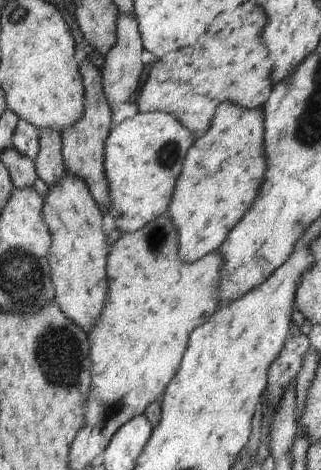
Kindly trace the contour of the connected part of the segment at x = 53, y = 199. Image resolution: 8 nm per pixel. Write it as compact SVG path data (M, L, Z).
M66 174L61 181L49 187L41 213L53 237L47 261L55 287L55 301L71 321L75 321L81 329L89 331L103 309L109 289L107 255L110 247L102 229L103 210L93 200L81 179Z

